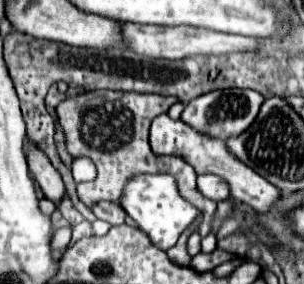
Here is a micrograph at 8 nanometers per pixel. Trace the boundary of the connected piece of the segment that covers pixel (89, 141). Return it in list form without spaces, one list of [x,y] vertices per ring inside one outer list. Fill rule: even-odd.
[[[86,91],[82,95],[70,97],[56,107],[58,121],[66,135],[66,145],[72,157],[90,157],[96,163],[97,177],[92,182],[76,184],[78,197],[84,205],[92,207],[96,201],[116,201],[118,189],[122,189],[122,181],[130,177],[130,173],[160,173],[168,171],[178,177],[180,193],[192,201],[202,213],[202,223],[198,227],[200,237],[214,233],[212,221],[216,215],[218,203],[204,197],[196,187],[196,171],[192,165],[182,161],[180,157],[156,155],[148,143],[150,121],[166,113],[174,105],[174,97],[158,97],[158,95],[140,95],[140,93],[122,93],[122,91]]]

